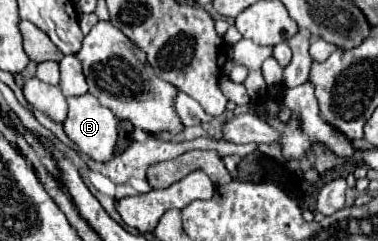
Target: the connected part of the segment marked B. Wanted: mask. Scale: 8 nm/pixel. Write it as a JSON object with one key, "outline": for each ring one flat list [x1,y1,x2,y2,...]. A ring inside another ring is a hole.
{"outline":[[89,93,67,101,69,115,63,123,67,137,93,161,109,161,117,143,117,117]]}

